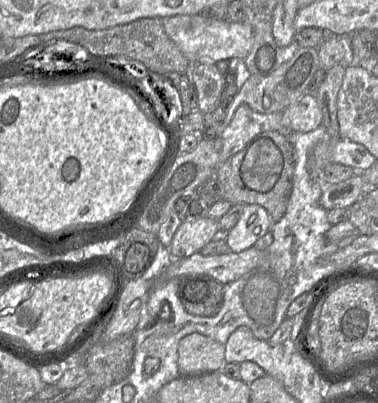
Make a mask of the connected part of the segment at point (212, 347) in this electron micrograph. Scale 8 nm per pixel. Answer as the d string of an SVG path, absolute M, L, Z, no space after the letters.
M200 333L184 336L178 344L179 375L196 376L222 369L225 362L225 345Z

